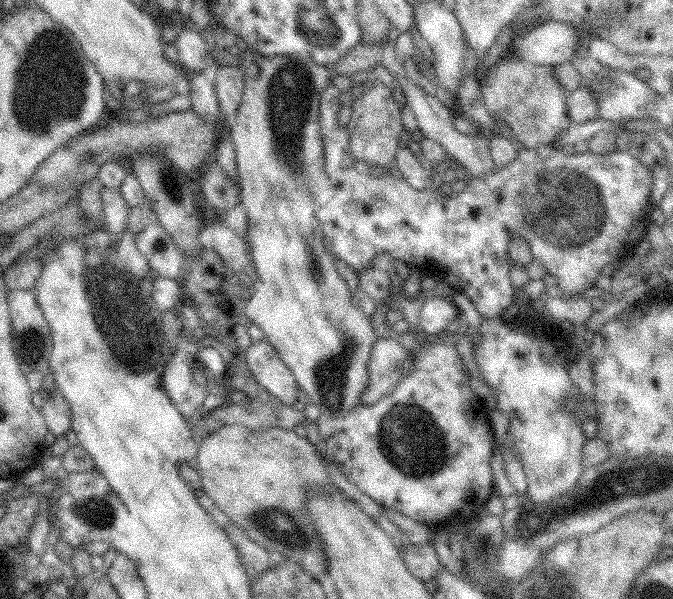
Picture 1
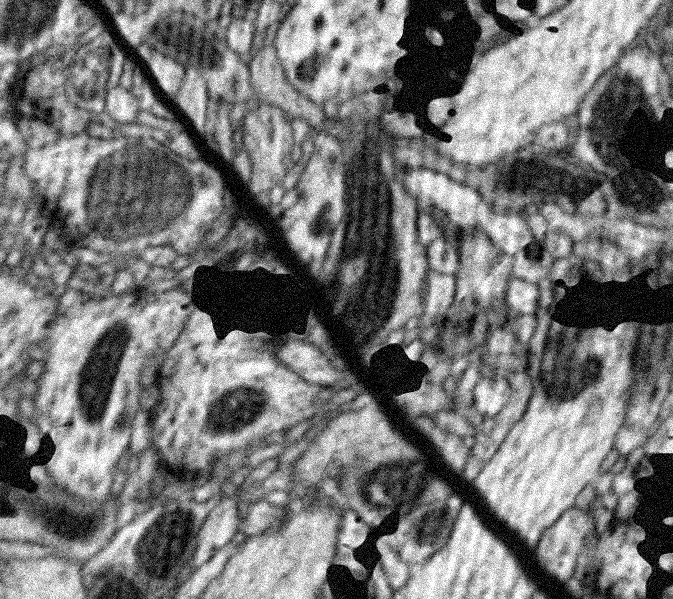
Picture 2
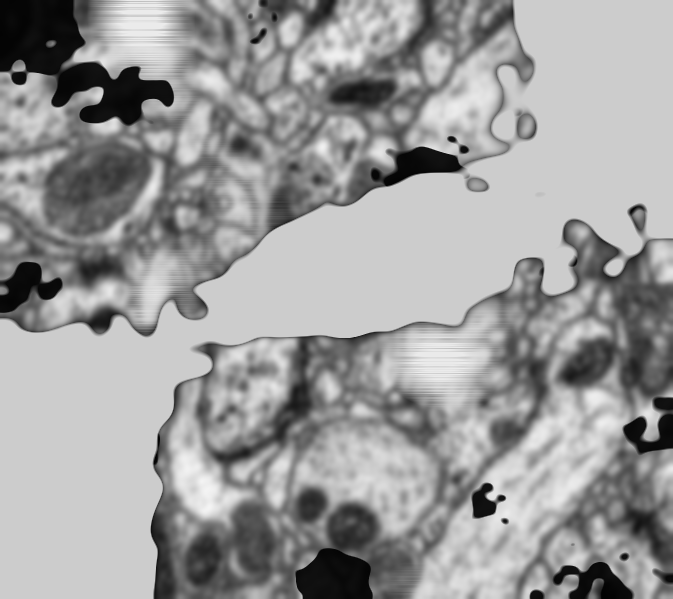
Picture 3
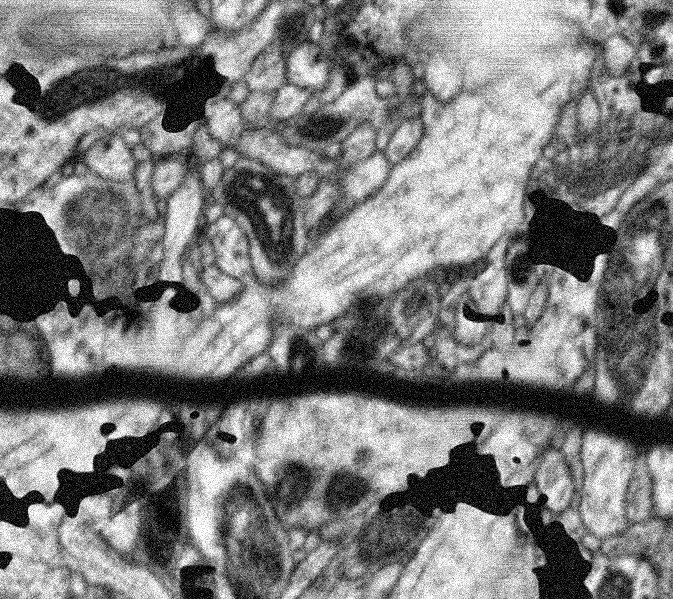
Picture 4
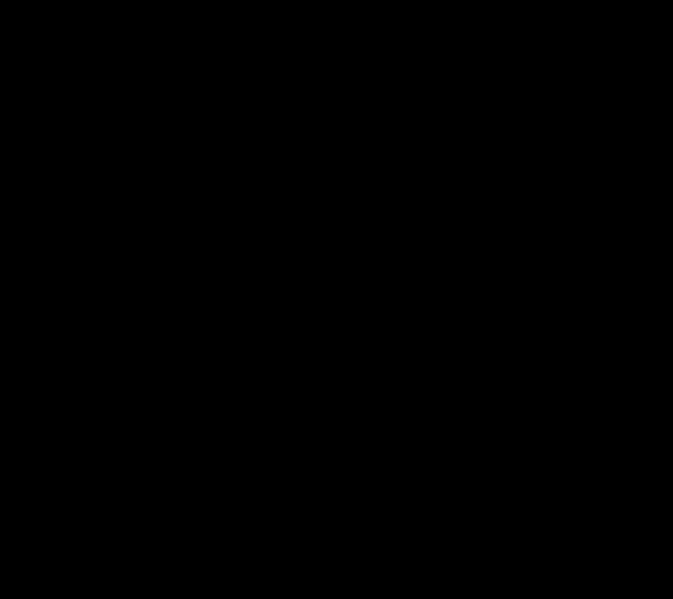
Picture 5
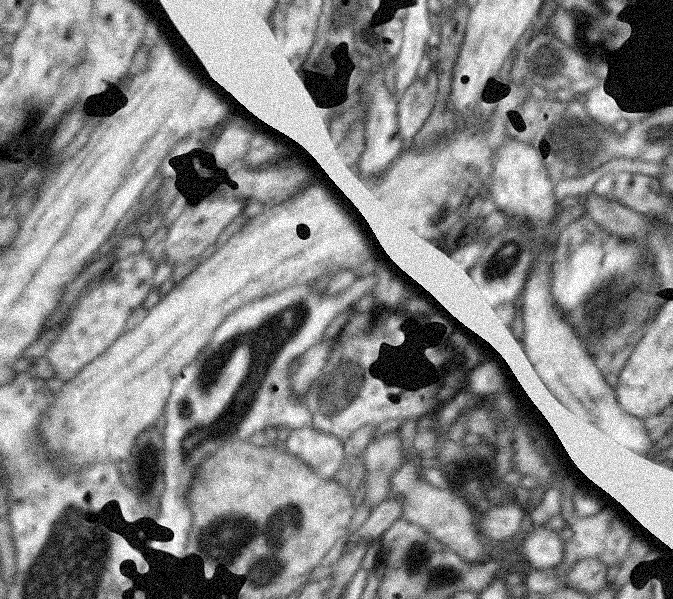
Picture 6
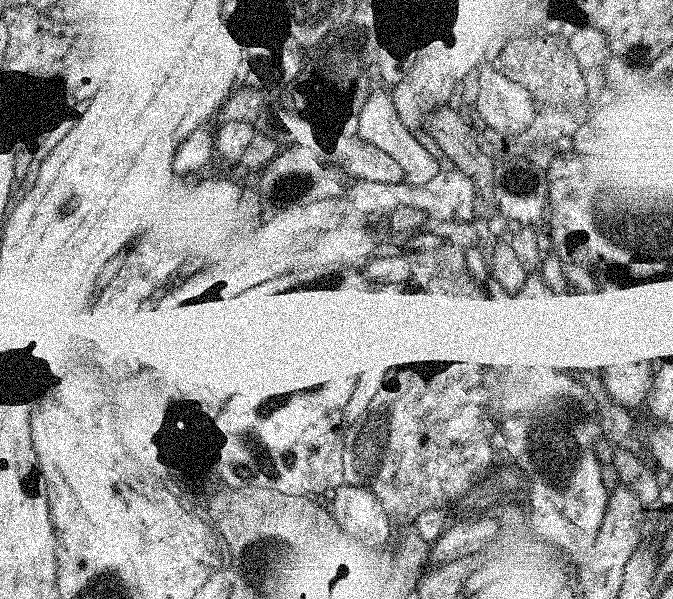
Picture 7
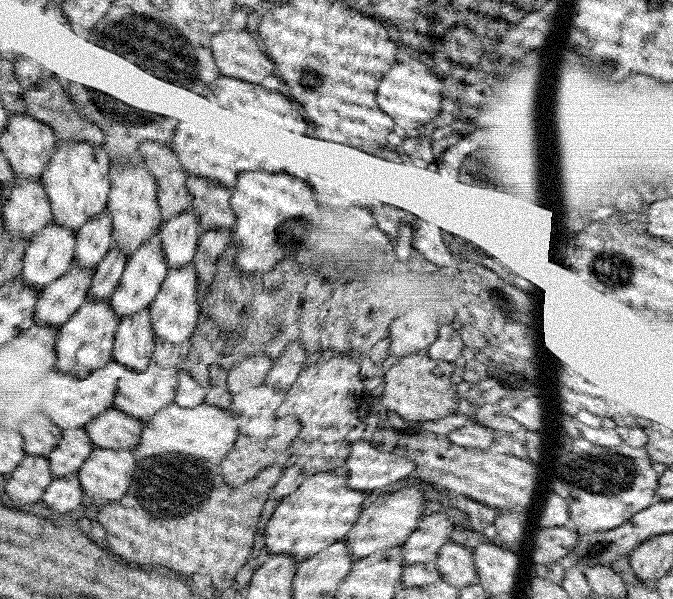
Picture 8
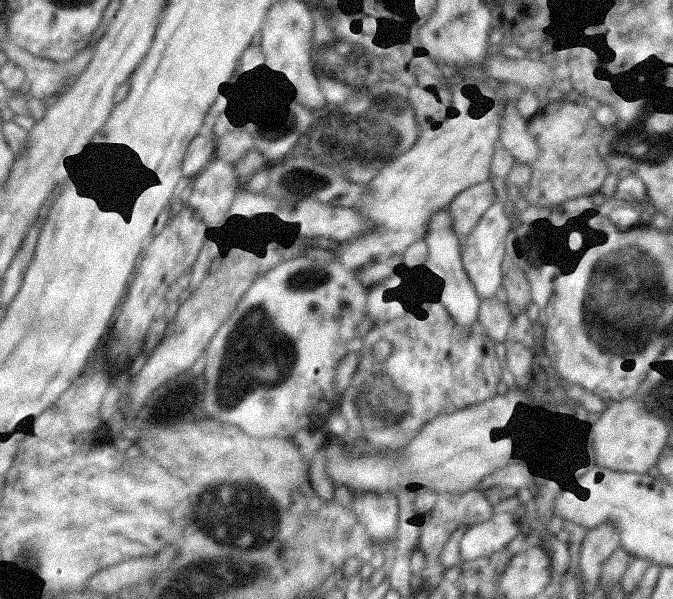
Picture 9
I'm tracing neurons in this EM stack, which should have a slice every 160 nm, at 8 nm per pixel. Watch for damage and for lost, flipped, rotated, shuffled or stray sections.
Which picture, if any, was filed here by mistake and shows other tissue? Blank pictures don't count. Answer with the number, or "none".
8

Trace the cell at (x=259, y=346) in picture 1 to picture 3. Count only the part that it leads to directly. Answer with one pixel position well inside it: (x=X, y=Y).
(x=379, y=363)

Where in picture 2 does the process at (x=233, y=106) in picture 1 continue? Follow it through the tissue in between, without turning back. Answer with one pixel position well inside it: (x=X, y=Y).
(x=404, y=120)

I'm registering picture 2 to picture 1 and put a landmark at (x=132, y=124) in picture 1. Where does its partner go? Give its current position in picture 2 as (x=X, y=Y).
(x=529, y=157)

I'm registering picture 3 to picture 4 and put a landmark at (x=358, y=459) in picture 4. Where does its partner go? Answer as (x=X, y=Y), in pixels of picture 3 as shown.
(x=348, y=501)

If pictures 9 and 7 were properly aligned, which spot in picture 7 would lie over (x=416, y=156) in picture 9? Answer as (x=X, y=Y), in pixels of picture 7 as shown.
(x=387, y=107)

